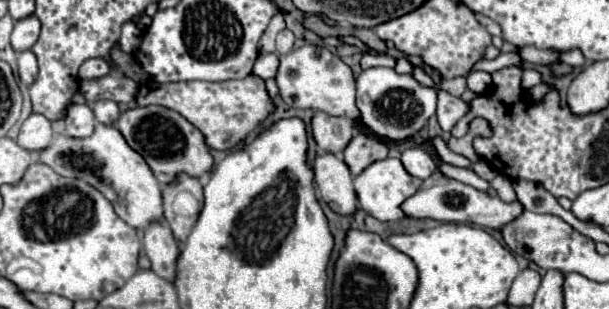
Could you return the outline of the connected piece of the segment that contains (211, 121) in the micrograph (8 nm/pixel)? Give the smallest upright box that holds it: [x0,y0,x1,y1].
[137,77,273,149]

